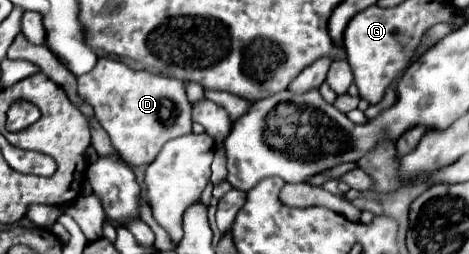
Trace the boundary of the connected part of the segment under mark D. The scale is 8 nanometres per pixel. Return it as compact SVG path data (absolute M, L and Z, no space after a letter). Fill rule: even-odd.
M102 57L90 73L78 77L78 93L84 101L92 103L96 119L130 167L152 163L166 141L192 131L192 107L186 99L184 83L178 79L132 71L120 61Z

